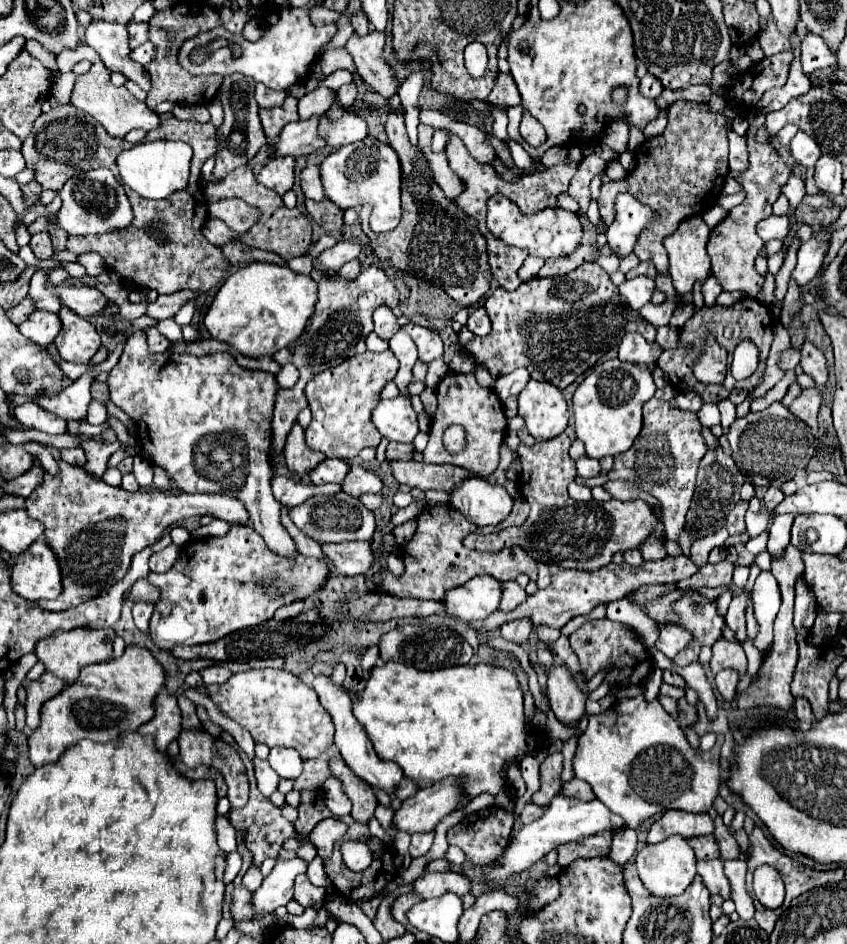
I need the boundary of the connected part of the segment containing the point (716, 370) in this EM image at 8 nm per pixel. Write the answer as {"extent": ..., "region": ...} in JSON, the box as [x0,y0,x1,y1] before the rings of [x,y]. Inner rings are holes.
{"extent":[694,337,726,383],"region":[[[712,337],[708,341],[706,353],[694,365],[694,375],[700,383],[722,383],[726,377],[726,349],[720,347]]]}

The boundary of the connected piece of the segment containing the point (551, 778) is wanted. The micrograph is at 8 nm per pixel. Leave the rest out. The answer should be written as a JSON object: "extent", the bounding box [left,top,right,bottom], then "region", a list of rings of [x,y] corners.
{"extent":[532,753,563,806],"region":[[[562,753],[548,755],[546,761],[540,765],[540,789],[548,789],[548,796],[543,798],[532,798],[532,802],[538,806],[546,806],[560,792],[562,781],[560,773],[563,770]]]}

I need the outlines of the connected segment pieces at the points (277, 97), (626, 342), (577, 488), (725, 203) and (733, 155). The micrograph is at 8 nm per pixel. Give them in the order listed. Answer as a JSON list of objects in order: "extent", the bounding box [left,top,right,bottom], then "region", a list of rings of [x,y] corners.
[{"extent":[256,85,286,107],"region":[[[256,85],[256,101],[260,107],[278,107],[286,99],[284,91],[266,89],[266,85]]]},{"extent":[620,333,662,365],"region":[[[626,333],[620,343],[620,361],[636,363],[636,365],[654,365],[662,353],[662,347],[658,343],[648,343],[638,333]]]},{"extent":[568,481,592,501],"region":[[[572,481],[570,483],[570,487],[568,487],[568,493],[570,493],[570,497],[574,499],[574,501],[590,501],[592,497],[590,497],[590,489],[588,487],[584,487],[584,485],[578,485],[576,481]]]},{"extent":[718,191,744,211],"region":[[[744,191],[742,193],[736,193],[736,195],[724,195],[724,197],[718,197],[718,205],[724,209],[724,211],[730,211],[732,207],[736,207],[742,199],[744,199]]]},{"extent":[728,129,748,173],"region":[[[732,129],[728,131],[728,139],[730,139],[730,171],[736,173],[746,173],[748,169],[748,145],[746,145],[746,137],[736,135]]]}]

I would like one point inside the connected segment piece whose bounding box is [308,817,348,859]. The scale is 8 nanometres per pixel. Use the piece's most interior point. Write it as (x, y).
(328, 831)

